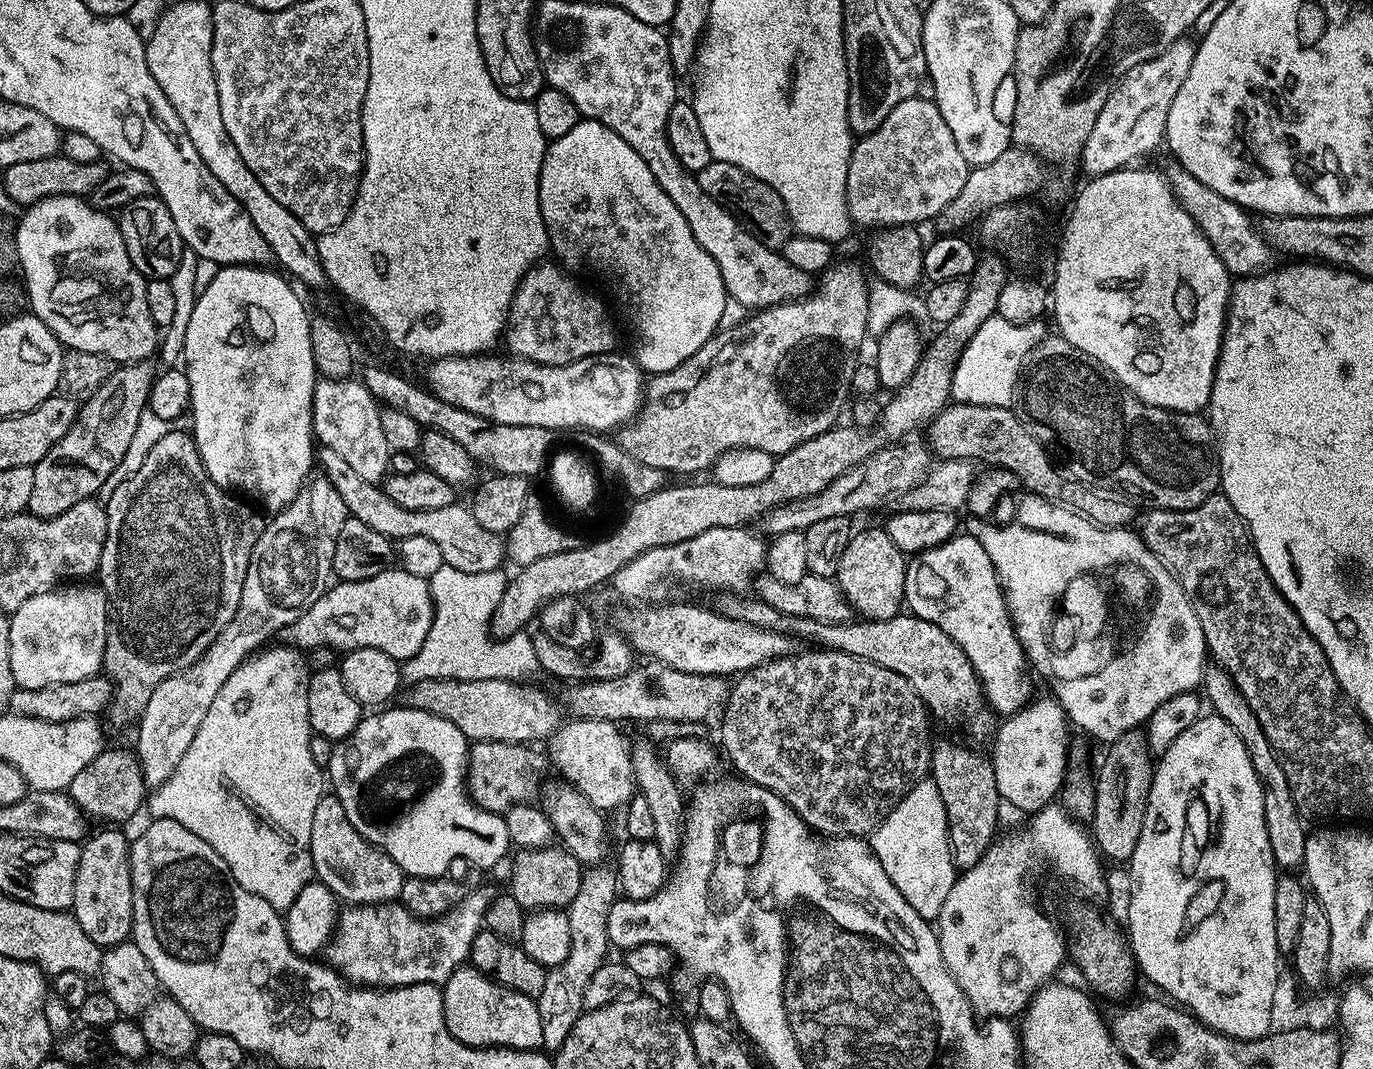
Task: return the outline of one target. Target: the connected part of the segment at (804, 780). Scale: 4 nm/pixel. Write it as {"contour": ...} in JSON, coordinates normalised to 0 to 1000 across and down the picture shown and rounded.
{"contour":[[[597,608],[595,614],[583,614],[583,612],[578,612],[576,614],[570,614],[566,617],[559,617],[555,623],[551,625],[547,625],[546,629],[541,630],[535,637],[537,640],[534,639],[532,644],[532,648],[530,651],[530,657],[527,659],[526,663],[526,671],[527,670],[527,674],[524,677],[524,696],[524,699],[526,701],[527,699],[527,703],[530,706],[530,711],[537,718],[538,725],[541,727],[543,731],[546,733],[551,733],[554,737],[557,737],[563,741],[567,746],[570,746],[573,750],[580,761],[588,770],[588,774],[593,778],[597,778],[599,782],[602,782],[604,784],[608,784],[610,782],[625,782],[627,784],[634,783],[637,775],[641,772],[641,770],[647,764],[648,758],[651,758],[651,754],[654,754],[654,750],[656,748],[659,743],[661,743],[667,732],[670,730],[674,729],[677,725],[677,716],[679,714],[679,697],[680,695],[680,689],[676,689],[676,677],[677,678],[677,667],[675,662],[673,661],[672,653],[669,649],[663,642],[663,638],[660,638],[660,634],[657,634],[657,630],[651,630],[651,627],[645,627],[645,623],[639,623],[637,619],[633,617],[629,617],[624,614],[620,614],[615,610],[607,610],[605,608]]]}

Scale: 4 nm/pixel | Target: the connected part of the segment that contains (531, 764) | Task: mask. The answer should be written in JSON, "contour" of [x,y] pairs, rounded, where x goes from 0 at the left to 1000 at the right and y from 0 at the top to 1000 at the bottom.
{"contour":[[[348,692],[341,702],[341,724],[339,732],[341,744],[351,758],[362,761],[370,761],[377,752],[387,753],[394,744],[395,734],[401,722],[401,712],[395,703],[390,703],[390,699],[381,696],[371,696],[369,692]]]}

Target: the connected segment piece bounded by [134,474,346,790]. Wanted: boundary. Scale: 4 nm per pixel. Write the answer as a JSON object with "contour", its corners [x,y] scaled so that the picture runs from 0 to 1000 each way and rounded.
{"contour":[[[233,443],[225,448],[214,466],[214,470],[211,470],[211,473],[208,473],[205,479],[200,480],[197,486],[193,489],[182,518],[179,544],[176,548],[176,559],[169,581],[146,612],[145,617],[141,618],[135,627],[127,629],[124,634],[121,634],[121,638],[118,638],[111,646],[109,657],[106,657],[106,664],[102,670],[98,682],[98,703],[99,710],[102,712],[105,732],[109,738],[113,739],[118,732],[125,729],[130,713],[133,713],[133,705],[138,702],[138,694],[141,694],[141,687],[144,687],[144,679],[147,679],[147,672],[150,672],[150,664],[153,664],[153,659],[156,658],[159,645],[162,645],[165,634],[170,632],[175,621],[187,608],[192,607],[200,591],[204,591],[206,587],[207,590],[212,588],[214,581],[220,578],[220,574],[223,574],[223,571],[226,571],[226,567],[229,567],[229,563],[232,563],[232,559],[235,559],[235,556],[243,545],[243,511],[246,507],[252,480],[246,458],[243,458],[238,445]]]}

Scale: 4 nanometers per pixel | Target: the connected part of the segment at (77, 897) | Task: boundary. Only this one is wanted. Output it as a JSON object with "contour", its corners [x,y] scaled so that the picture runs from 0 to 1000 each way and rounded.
{"contour":[[[84,773],[74,775],[76,775],[74,778],[67,778],[58,790],[59,803],[57,804],[54,842],[51,852],[60,866],[60,870],[66,874],[67,880],[73,884],[74,888],[77,888],[90,883],[95,877],[98,844],[93,798],[94,783],[90,783]]]}

